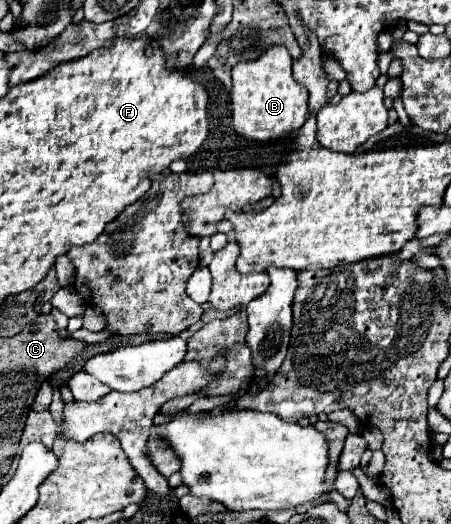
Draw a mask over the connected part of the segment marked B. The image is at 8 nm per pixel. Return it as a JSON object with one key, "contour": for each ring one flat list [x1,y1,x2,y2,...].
{"contour":[[284,46,270,48,258,60,238,62,232,68,232,124,234,130,250,140,282,138,308,118,308,90,292,78,292,58]]}

